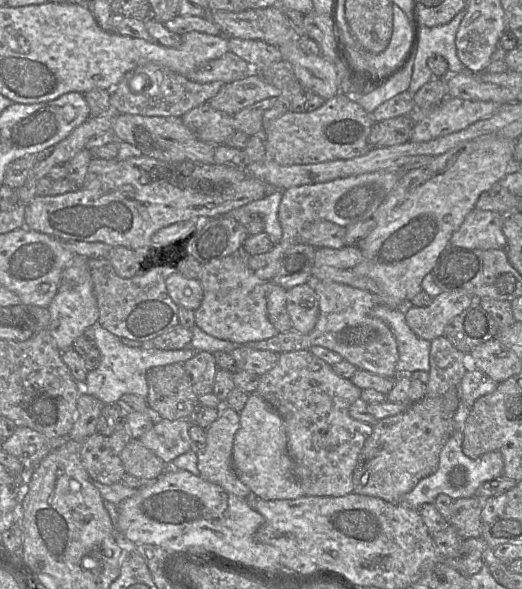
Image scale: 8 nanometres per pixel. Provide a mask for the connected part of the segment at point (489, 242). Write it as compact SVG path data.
M473 209L450 238L450 246L476 249L505 249L502 231L503 215L499 212Z

